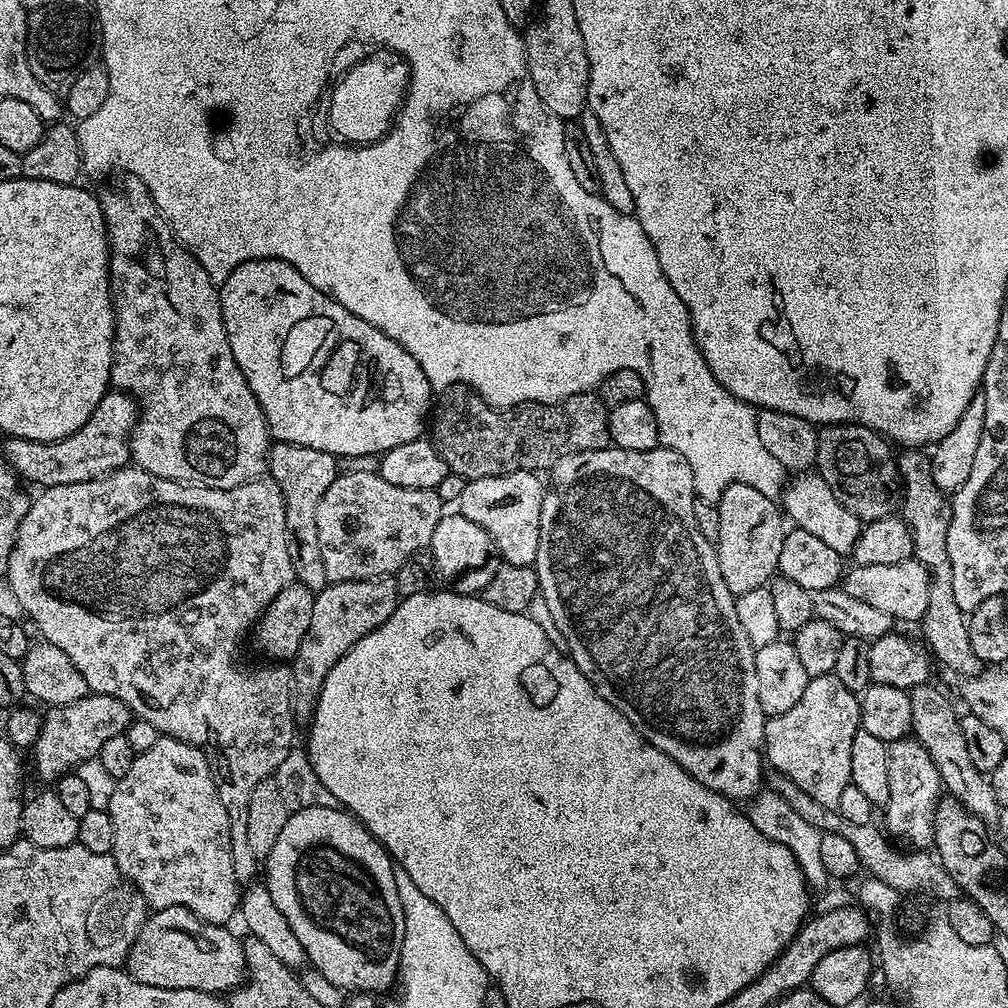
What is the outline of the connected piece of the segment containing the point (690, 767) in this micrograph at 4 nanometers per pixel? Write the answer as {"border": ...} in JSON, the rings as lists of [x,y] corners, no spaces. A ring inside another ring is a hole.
{"border":[[[609,446],[602,450],[586,450],[585,452],[575,452],[569,456],[563,456],[558,463],[551,468],[550,476],[552,476],[552,484],[550,480],[544,493],[544,501],[542,502],[540,541],[538,542],[538,554],[536,555],[534,567],[536,570],[536,577],[540,583],[540,596],[544,597],[546,604],[550,606],[553,622],[557,624],[558,630],[562,632],[563,637],[566,638],[566,642],[568,643],[567,655],[572,657],[572,661],[578,666],[578,670],[582,670],[582,674],[586,674],[586,678],[590,683],[596,685],[598,694],[602,694],[602,698],[606,698],[606,702],[610,702],[610,706],[614,706],[618,709],[622,715],[640,731],[642,738],[646,738],[658,750],[662,750],[662,754],[674,758],[674,762],[678,762],[678,766],[682,766],[682,770],[686,770],[694,779],[698,782],[702,782],[702,786],[706,786],[710,790],[714,790],[718,794],[728,797],[728,799],[733,802],[741,802],[740,800],[747,800],[747,802],[751,801],[753,797],[761,791],[762,781],[766,776],[766,760],[761,752],[764,742],[764,722],[766,717],[762,710],[762,702],[758,702],[756,649],[753,648],[750,638],[746,638],[746,630],[742,630],[742,622],[738,622],[736,597],[733,596],[732,591],[726,586],[726,578],[722,578],[722,570],[718,566],[716,545],[713,541],[705,538],[702,534],[702,530],[698,530],[698,522],[694,518],[694,506],[698,503],[698,497],[696,494],[696,487],[694,486],[692,471],[686,462],[686,458],[682,458],[682,454],[678,454],[674,450],[670,450],[663,446],[655,448],[654,450],[646,450],[645,452],[639,452],[638,450],[622,450],[615,446]]]}

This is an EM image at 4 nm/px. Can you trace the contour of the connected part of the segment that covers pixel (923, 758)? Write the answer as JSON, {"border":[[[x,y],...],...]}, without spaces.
{"border":[[[915,738],[891,741],[888,744],[888,757],[890,758],[890,798],[882,808],[882,820],[884,816],[885,824],[883,827],[897,841],[905,840],[908,843],[905,845],[913,849],[927,849],[934,841],[936,808],[942,799],[938,766],[934,766],[934,758],[930,758],[926,746],[922,746]]]}

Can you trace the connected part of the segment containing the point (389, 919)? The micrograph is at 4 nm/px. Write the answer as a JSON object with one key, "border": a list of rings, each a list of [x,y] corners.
{"border":[[[337,806],[335,808],[301,808],[300,811],[289,815],[286,826],[282,826],[282,834],[278,842],[274,842],[274,850],[270,850],[266,861],[266,883],[270,890],[270,898],[282,910],[286,922],[290,922],[290,930],[302,942],[302,950],[306,950],[308,964],[316,968],[330,982],[334,982],[336,988],[344,989],[345,993],[357,992],[383,992],[389,991],[388,987],[397,983],[400,975],[400,951],[402,950],[402,938],[404,937],[404,919],[402,918],[402,902],[398,902],[398,886],[394,882],[394,861],[388,851],[374,839],[368,829],[352,815],[351,812]]]}

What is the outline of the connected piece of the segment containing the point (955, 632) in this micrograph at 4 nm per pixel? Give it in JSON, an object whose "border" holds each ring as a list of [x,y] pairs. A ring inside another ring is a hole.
{"border":[[[904,450],[904,453],[899,453],[898,456],[898,476],[902,481],[902,492],[904,488],[904,512],[902,511],[902,519],[905,524],[908,525],[910,531],[912,531],[912,537],[914,538],[914,558],[918,562],[922,562],[922,566],[926,566],[929,576],[932,581],[930,582],[930,598],[926,602],[926,614],[918,621],[918,628],[920,632],[925,636],[923,639],[926,641],[926,647],[934,657],[935,663],[940,664],[944,668],[949,668],[956,676],[962,676],[961,678],[969,678],[978,675],[982,671],[982,661],[978,658],[978,654],[974,654],[973,648],[970,647],[970,638],[968,637],[968,622],[966,619],[966,613],[958,606],[958,601],[954,599],[954,570],[950,566],[950,554],[948,553],[948,531],[950,530],[950,518],[952,517],[952,506],[949,497],[938,486],[934,486],[934,478],[932,477],[932,462],[931,459],[923,451],[920,450]]]}

